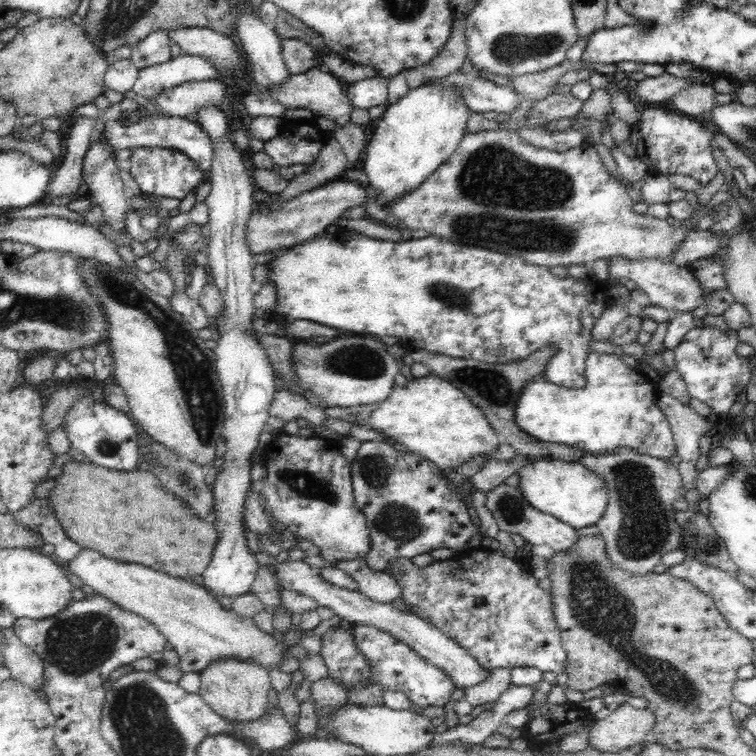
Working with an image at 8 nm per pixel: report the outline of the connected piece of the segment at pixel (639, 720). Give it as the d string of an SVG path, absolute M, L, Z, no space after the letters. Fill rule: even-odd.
M622 703L604 719L594 721L589 730L589 746L600 752L622 752L651 739L655 724L651 710Z

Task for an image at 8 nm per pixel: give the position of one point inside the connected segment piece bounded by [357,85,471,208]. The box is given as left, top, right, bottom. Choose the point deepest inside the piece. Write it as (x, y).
(417, 133)

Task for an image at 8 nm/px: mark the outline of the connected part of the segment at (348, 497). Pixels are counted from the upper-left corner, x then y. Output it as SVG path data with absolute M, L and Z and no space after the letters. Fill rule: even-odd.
M284 432L272 438L266 445L263 458L267 476L263 479L261 499L274 521L283 523L297 538L313 542L320 548L320 556L333 566L337 566L342 560L356 560L356 558L364 560L370 554L372 541L364 514L358 509L354 499L351 462L342 455L342 451L328 444L328 440L322 440L322 437L304 437Z

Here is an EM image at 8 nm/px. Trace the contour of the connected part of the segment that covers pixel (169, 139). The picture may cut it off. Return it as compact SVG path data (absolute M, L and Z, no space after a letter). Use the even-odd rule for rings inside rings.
M147 116L134 124L127 123L124 119L114 120L113 124L103 125L101 128L100 138L117 152L123 149L130 151L142 148L168 148L169 150L178 150L186 154L190 160L198 165L199 169L210 170L212 159L215 156L213 141L206 134L206 130L202 129L195 120L191 118L180 117L156 117Z

